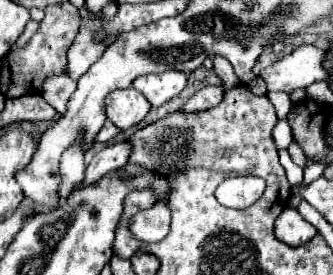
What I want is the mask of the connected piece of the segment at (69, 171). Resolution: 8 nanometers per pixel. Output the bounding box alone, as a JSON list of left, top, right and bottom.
[60,146,84,198]

